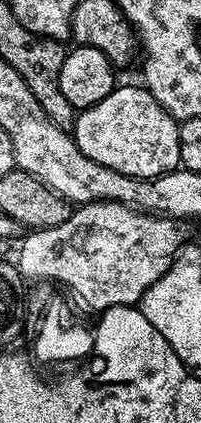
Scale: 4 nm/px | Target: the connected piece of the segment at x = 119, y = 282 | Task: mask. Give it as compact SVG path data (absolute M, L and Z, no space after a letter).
M85 202L73 209L72 215L62 224L23 235L19 243L20 277L36 282L61 282L62 285L69 286L95 312L103 312L115 306L136 306L146 288L150 288L154 280L164 275L175 260L182 245L180 226L181 223L175 218L145 214L143 210L127 206L124 202Z

